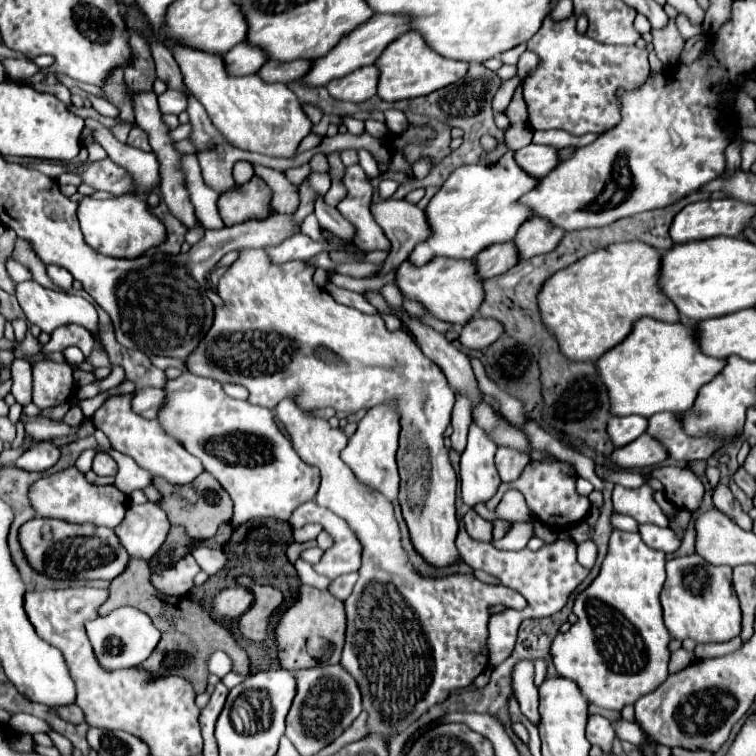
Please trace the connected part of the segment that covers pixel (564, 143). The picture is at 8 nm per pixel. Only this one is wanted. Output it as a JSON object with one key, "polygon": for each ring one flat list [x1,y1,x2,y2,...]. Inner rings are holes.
{"polygon":[[535,131,533,135,533,143,545,143,545,145,551,145,551,147,585,147,589,145,591,141,595,141,597,137,601,135,595,135,595,133,589,133,589,135,583,135,583,137,575,137,575,135,569,135,565,131]]}

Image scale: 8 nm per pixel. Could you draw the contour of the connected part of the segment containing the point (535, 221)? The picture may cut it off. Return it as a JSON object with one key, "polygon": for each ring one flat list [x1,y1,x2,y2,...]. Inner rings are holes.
{"polygon":[[531,217,531,221,525,221,519,227,519,233,513,239,513,243,519,249,519,259,531,259,533,255,553,251,563,235,565,231,553,227,549,221,541,217]]}

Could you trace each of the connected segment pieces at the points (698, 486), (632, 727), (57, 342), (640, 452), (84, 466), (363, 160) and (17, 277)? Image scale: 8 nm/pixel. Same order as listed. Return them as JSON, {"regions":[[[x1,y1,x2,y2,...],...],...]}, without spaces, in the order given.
{"regions":[[[657,467,651,471,653,477,657,477,663,487,665,487,665,497,679,509,687,509,695,513,705,495,705,485,703,481,691,471,691,469,681,469,681,467]],[[619,721,619,723,615,723,613,725,613,729,615,729,615,733,617,733,617,737,619,739,623,739,623,741,629,741,629,743,633,743,635,747,639,747,639,745,643,745,643,731,641,731,641,727,637,725,637,723,627,723,627,721]],[[61,325,51,333,50,341,43,347,43,351,45,353,63,351,69,346,77,346,85,355,89,355,93,345,95,345,95,337,85,327,81,327,81,325]],[[643,433,639,439,627,443,625,447,615,449,609,455,609,463,623,467,623,469,641,469,641,467,651,467,659,465,667,457,665,449,661,447,659,441]],[[89,449,89,451,83,451,75,463,75,467,81,471,81,473,87,473,91,471,91,461,93,461,93,455,97,453,99,449]],[[358,149,359,164,364,169,369,178,375,178,380,175,378,164,373,156,365,149]],[[8,259,6,262,6,269,11,276,11,278,17,282,23,282,28,279,32,279,32,274,28,269,24,266,21,265,19,262,14,261,13,259]]]}

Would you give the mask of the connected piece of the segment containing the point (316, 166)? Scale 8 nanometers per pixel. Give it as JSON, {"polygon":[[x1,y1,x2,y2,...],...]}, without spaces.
{"polygon":[[320,153,311,157,311,161,309,161,309,167,311,167,311,171,313,171,313,173,329,173,330,170,327,157]]}

